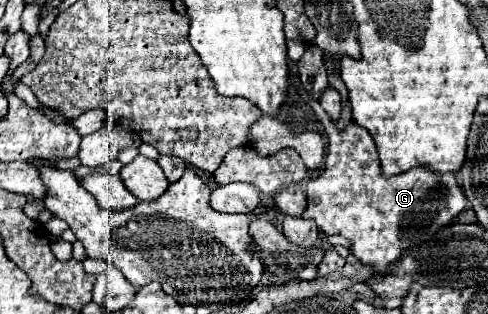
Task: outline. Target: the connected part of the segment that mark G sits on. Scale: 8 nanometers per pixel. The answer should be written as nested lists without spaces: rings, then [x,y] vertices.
[[[291,77],[301,97],[313,110],[329,138],[325,170],[307,182],[307,210],[303,218],[313,218],[323,234],[339,234],[351,242],[349,252],[363,264],[369,264],[375,274],[387,274],[387,268],[401,254],[419,242],[423,236],[447,226],[465,210],[465,196],[455,176],[441,174],[439,178],[425,168],[413,168],[393,178],[383,178],[379,156],[369,132],[357,124],[337,130],[319,102],[313,101],[300,79]]]

